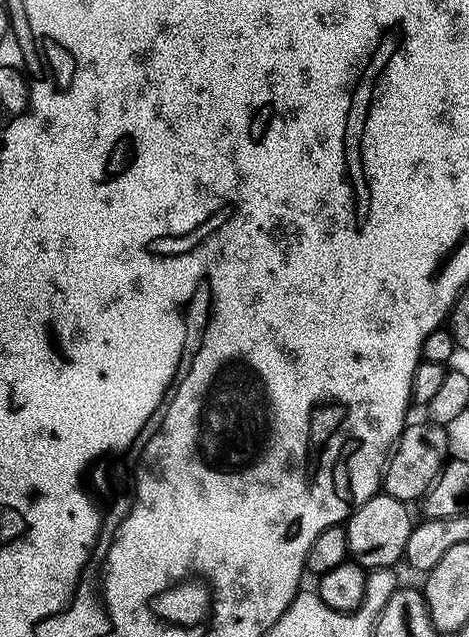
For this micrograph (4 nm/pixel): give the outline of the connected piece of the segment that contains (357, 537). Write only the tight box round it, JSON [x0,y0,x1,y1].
[344,493,414,571]

